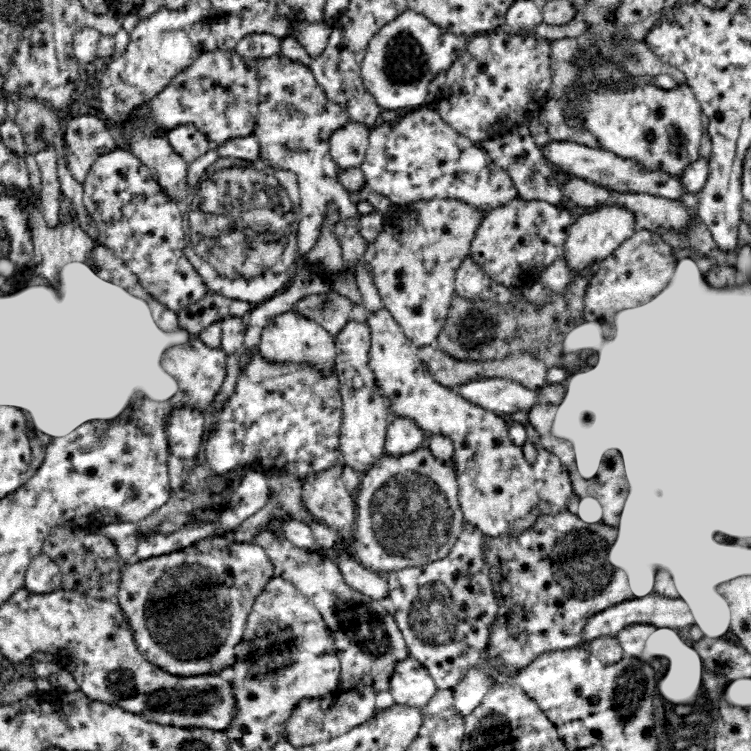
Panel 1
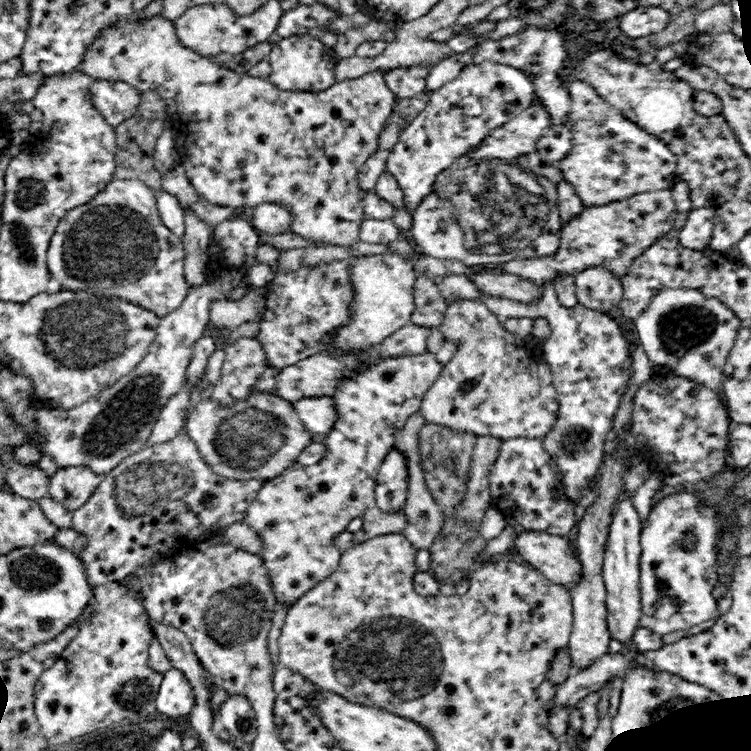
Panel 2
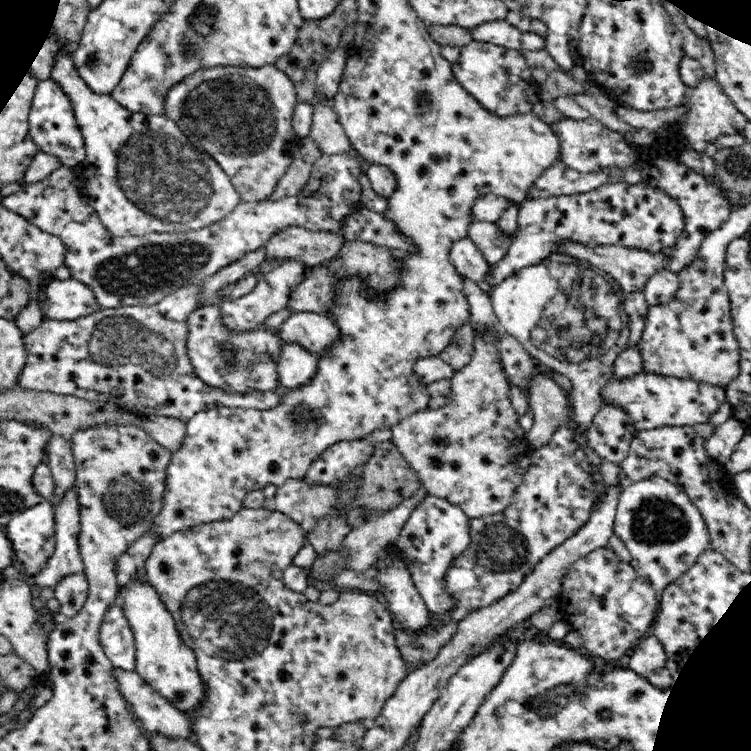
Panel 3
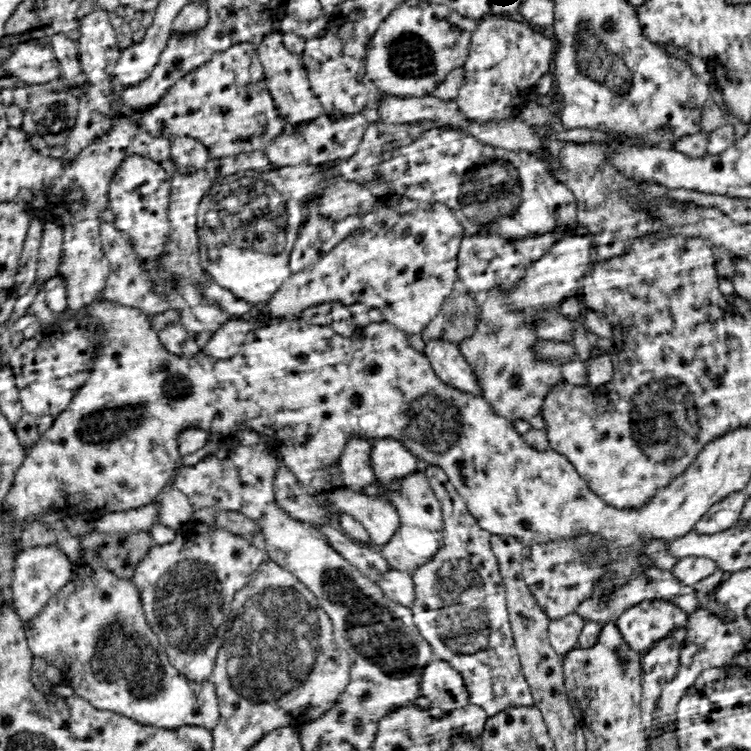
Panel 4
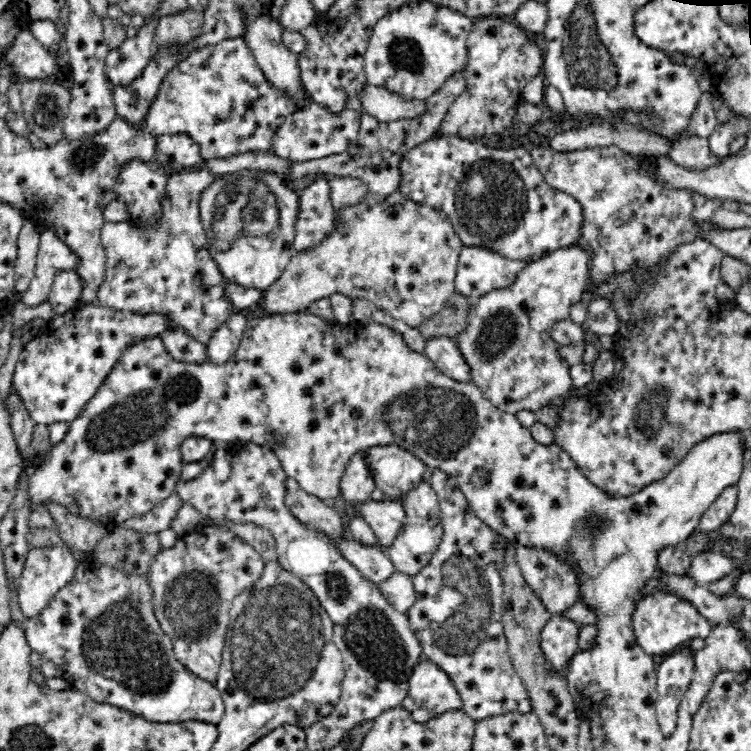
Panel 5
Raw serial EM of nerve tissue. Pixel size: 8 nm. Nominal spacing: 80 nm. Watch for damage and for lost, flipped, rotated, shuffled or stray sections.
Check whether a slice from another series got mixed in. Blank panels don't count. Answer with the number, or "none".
none

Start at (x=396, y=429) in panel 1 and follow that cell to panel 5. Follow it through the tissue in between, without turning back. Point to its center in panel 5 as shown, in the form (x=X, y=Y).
(x=397, y=472)

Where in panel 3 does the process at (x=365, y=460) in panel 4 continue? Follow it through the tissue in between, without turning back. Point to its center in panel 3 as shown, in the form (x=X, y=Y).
(x=314, y=332)

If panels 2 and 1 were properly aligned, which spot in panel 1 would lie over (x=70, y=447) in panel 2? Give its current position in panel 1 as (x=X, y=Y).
(x=378, y=679)

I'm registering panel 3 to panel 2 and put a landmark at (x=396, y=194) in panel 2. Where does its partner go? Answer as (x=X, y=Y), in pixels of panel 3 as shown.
(x=505, y=240)

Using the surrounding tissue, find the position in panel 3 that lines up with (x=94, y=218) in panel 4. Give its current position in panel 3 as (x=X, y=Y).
(x=633, y=174)

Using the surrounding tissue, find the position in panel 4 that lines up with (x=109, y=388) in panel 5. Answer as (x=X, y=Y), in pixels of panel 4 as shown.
(x=102, y=382)

